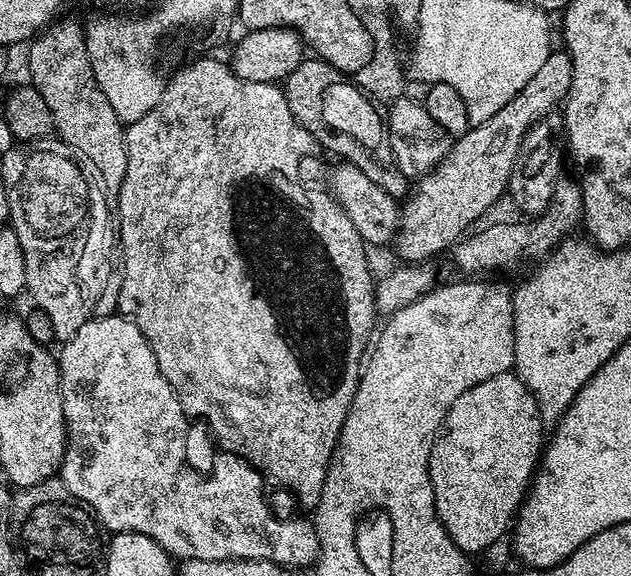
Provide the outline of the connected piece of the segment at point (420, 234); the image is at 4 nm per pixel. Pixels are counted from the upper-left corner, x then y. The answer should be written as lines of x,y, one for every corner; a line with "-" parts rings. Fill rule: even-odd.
563,50
552,51
545,58
545,66
493,118
468,127
468,132
454,141
449,155
431,172
418,177
419,189
416,192
414,189
402,201
399,230
393,241
400,261
427,262
438,252
446,253
471,228
474,220
481,219
502,196
504,199
525,134
535,121
566,97
570,85
570,56

